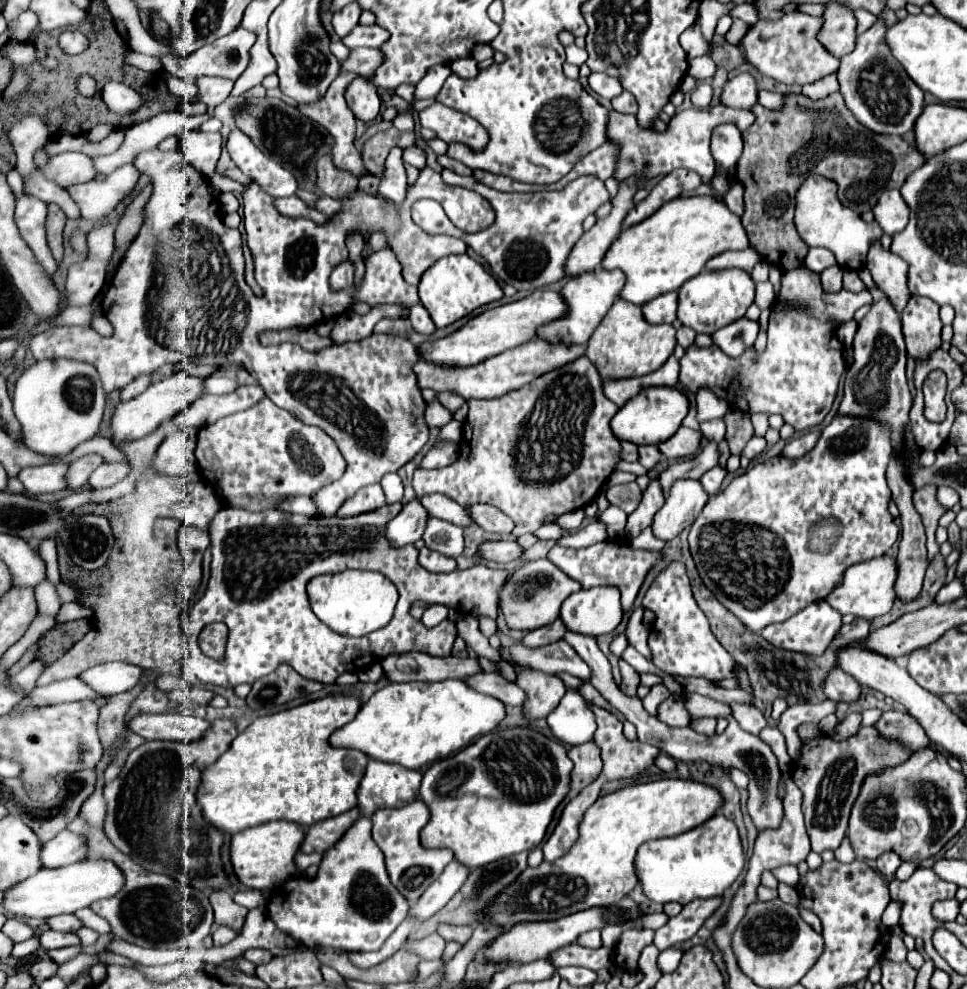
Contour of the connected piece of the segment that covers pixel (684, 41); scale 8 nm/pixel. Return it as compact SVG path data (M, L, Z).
M694 24L685 30L679 37L679 42L683 46L683 50L687 50L687 56L703 56L714 49L713 43L704 40L700 27Z

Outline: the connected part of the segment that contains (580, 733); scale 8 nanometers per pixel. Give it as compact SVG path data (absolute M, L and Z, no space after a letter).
M569 690L559 706L547 716L547 722L553 730L553 736L563 744L583 744L593 740L595 734L595 714L589 708L589 702L579 694Z

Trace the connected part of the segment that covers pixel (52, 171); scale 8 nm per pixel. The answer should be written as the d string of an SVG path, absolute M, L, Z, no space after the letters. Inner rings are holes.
M63 152L53 156L43 172L47 179L65 189L73 184L88 182L97 174L93 160L81 152Z

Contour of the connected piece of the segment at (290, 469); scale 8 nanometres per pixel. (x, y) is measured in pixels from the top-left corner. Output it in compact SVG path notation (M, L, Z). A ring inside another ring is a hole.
M265 398L265 402L259 402L259 406L253 406L251 410L231 414L227 418L221 418L213 426L201 428L197 434L195 454L201 474L215 486L221 500L251 512L273 508L275 498L279 496L311 496L321 486L327 486L329 482L341 478L347 468L347 462L339 452L337 444L331 440L331 436L327 436L317 426L303 424L291 412L275 406L269 398Z

